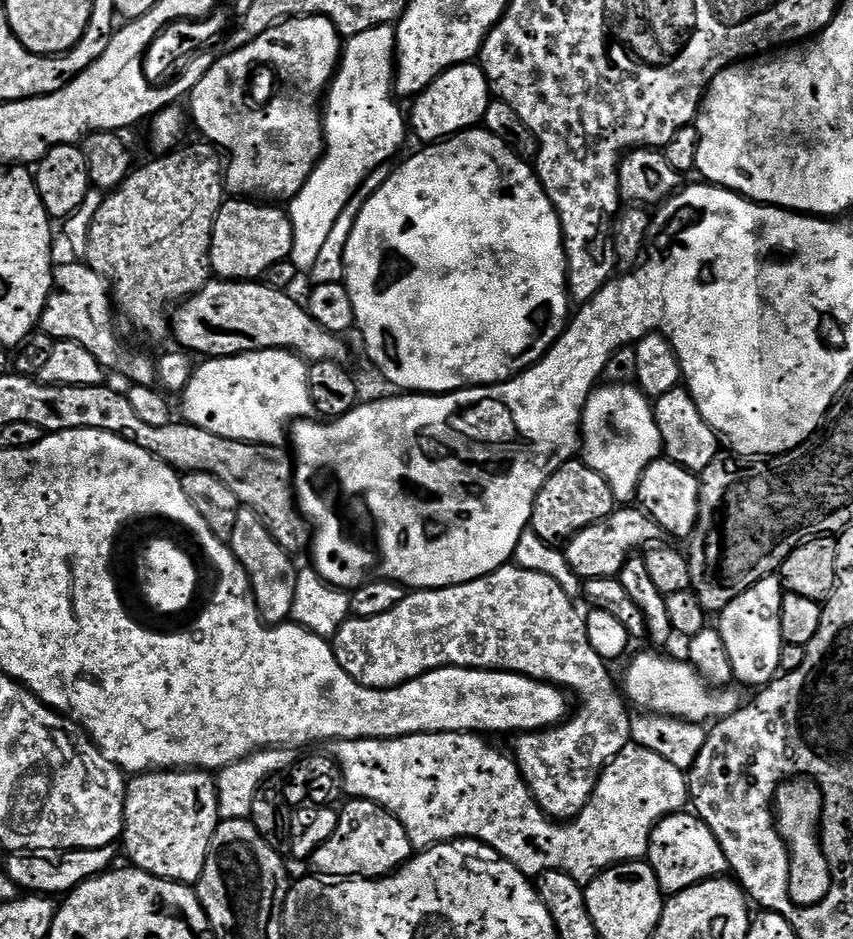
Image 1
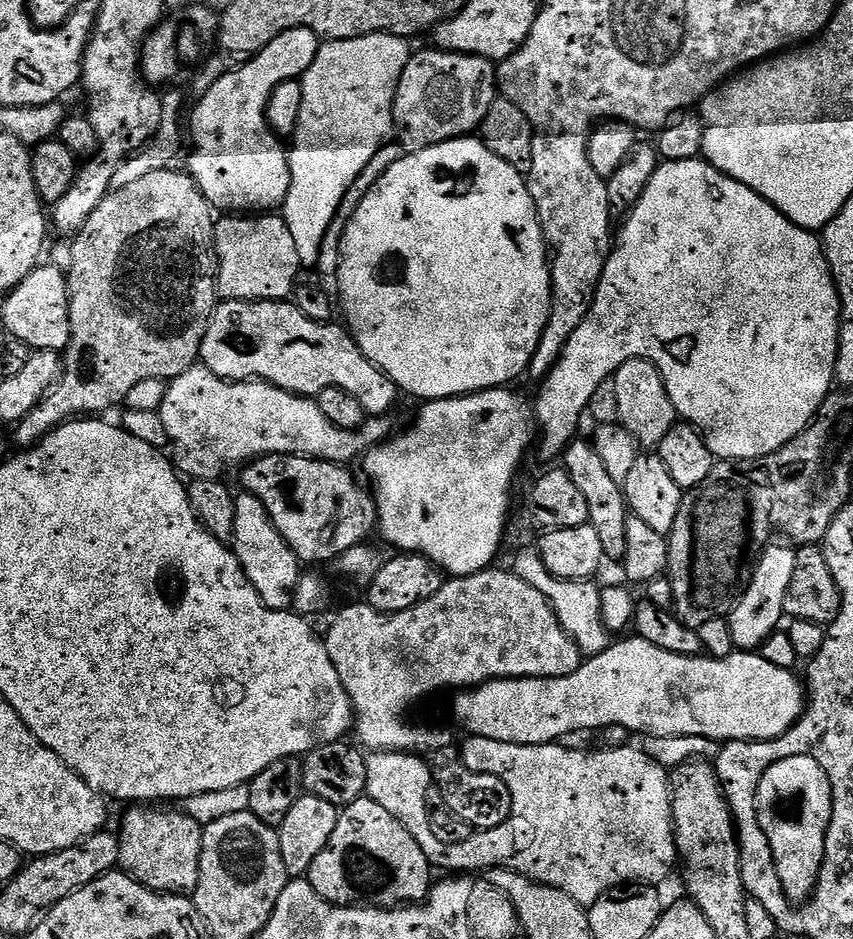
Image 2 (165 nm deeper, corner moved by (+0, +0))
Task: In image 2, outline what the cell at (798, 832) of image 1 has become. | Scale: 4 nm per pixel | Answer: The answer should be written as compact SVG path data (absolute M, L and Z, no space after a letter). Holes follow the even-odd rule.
M791 756L774 763L762 776L756 791L756 813L771 846L783 893L793 904L807 903L819 884L825 858L825 838L833 817L833 787L826 770L810 756ZM796 798L800 800L796 817L782 819L780 804Z

